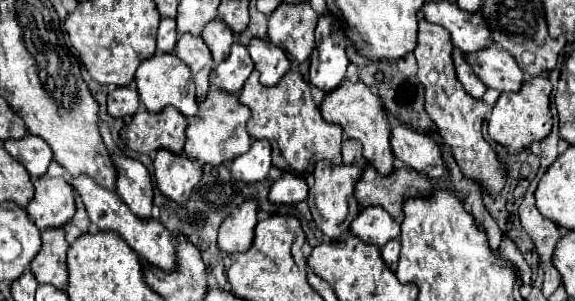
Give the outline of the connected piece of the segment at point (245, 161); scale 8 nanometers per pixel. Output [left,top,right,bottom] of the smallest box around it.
[231,139,271,183]

